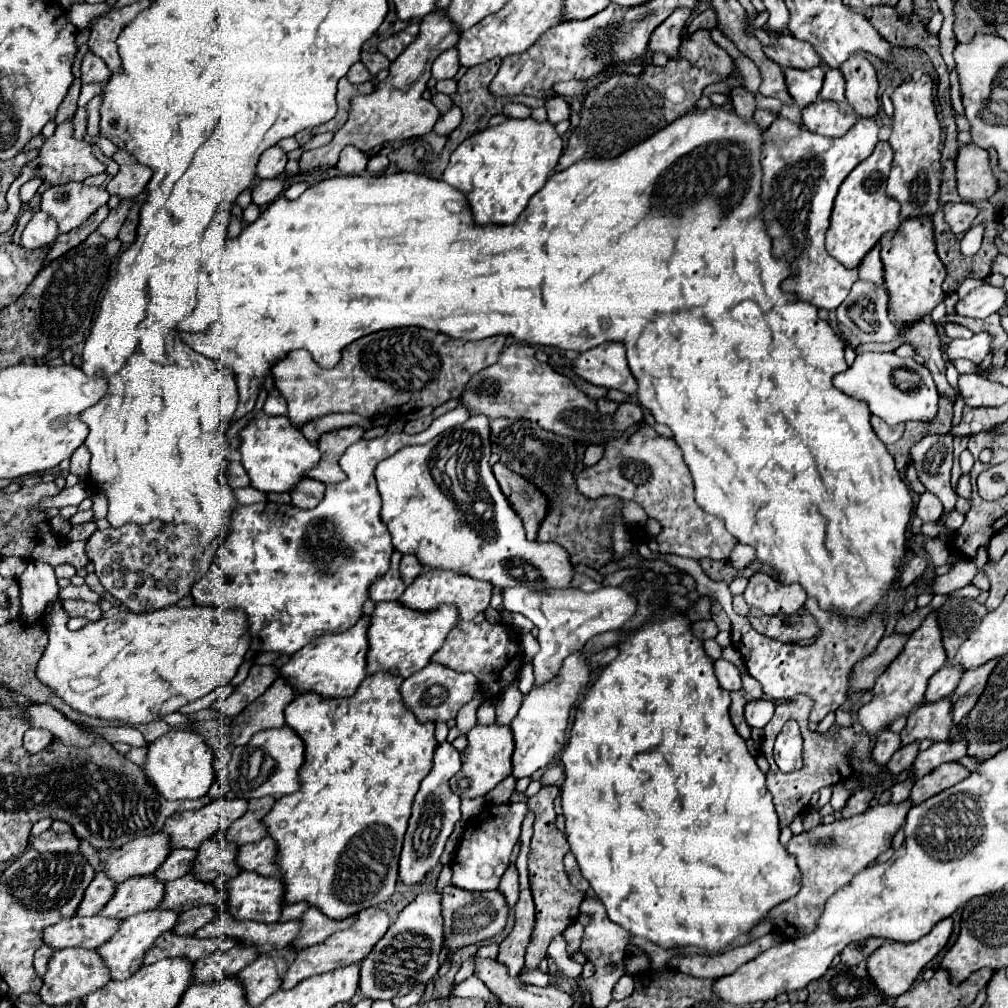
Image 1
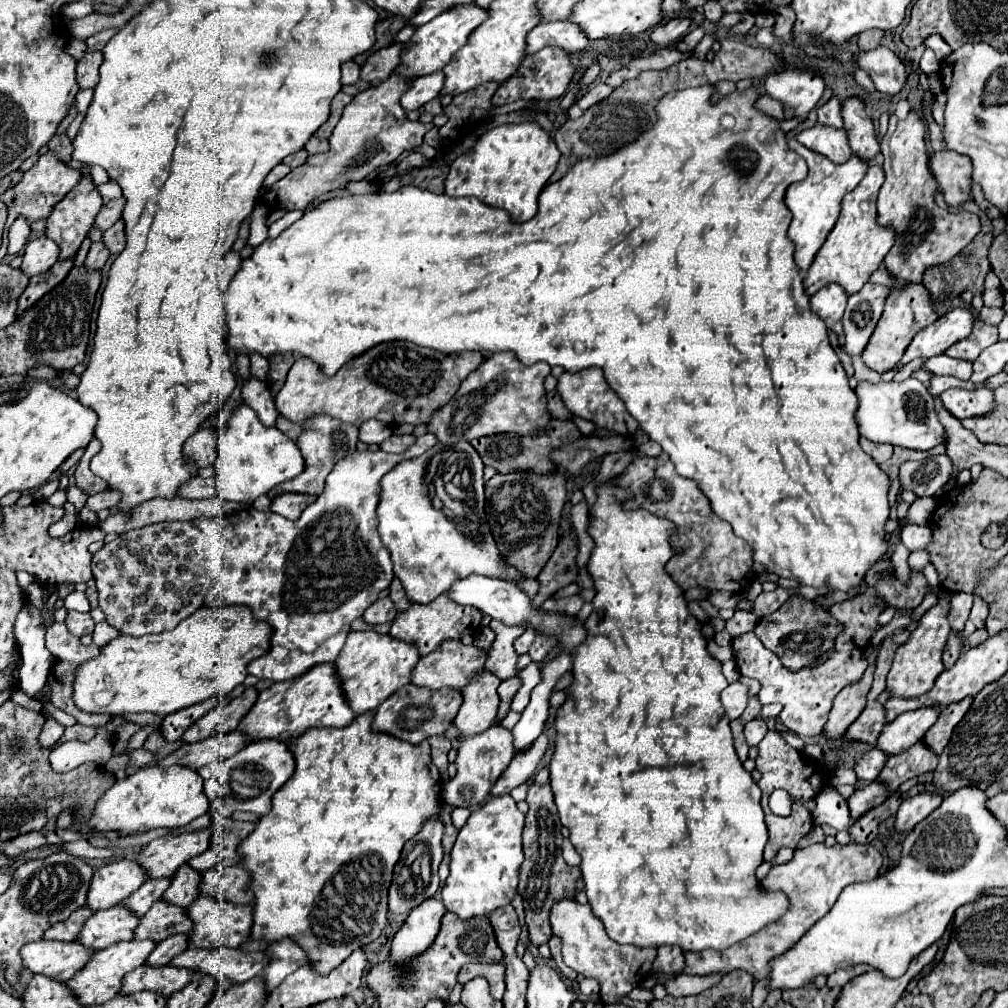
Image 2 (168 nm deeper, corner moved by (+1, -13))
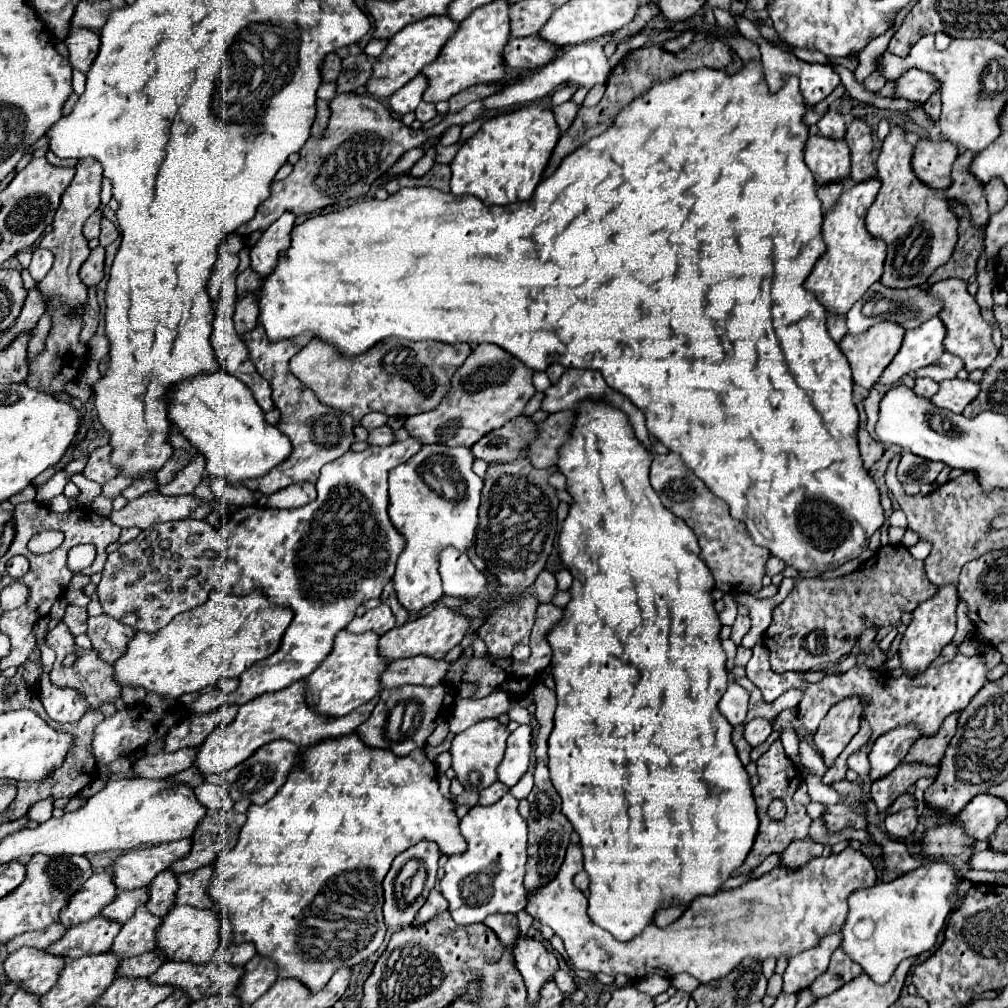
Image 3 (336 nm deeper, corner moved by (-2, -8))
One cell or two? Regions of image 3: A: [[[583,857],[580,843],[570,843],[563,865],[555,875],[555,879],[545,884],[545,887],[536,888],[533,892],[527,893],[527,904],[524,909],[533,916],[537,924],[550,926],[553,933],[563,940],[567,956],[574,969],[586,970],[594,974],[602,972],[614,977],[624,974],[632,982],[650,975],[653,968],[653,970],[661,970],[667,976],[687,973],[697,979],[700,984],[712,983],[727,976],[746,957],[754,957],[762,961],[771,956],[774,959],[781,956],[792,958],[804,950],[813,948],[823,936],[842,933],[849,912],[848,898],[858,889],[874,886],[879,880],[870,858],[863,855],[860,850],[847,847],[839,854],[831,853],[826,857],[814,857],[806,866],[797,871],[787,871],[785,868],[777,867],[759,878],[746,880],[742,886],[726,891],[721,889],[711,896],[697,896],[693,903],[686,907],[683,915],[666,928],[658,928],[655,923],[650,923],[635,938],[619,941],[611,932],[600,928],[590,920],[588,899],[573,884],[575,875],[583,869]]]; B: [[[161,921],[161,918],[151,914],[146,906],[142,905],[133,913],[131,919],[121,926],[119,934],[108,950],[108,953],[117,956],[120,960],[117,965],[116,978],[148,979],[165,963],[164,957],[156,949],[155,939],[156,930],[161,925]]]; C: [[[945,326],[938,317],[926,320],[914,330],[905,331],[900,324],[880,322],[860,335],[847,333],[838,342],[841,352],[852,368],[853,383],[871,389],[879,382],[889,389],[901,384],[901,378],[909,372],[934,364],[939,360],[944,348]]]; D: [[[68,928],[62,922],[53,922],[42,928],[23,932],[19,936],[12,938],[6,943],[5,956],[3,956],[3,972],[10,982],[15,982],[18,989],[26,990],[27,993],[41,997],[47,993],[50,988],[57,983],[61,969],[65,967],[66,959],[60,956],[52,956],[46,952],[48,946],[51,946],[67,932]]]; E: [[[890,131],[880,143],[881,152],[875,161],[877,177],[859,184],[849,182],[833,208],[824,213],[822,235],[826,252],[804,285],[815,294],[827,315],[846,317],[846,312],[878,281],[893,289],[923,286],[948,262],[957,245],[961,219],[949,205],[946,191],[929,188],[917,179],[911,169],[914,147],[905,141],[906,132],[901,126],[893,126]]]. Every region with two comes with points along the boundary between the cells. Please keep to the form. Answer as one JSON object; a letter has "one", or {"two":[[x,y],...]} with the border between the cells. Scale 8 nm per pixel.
{"A":"one","B":{"two":[[155,949],[153,948],[133,957],[126,957],[120,961]]},"C":{"two":[[906,331],[896,354],[880,373],[877,378],[878,381]]},"D":{"two":[[45,951],[34,947],[22,946],[5,955]]},"E":{"two":[[877,176],[879,189],[864,221],[866,229],[885,244],[880,280]]}}

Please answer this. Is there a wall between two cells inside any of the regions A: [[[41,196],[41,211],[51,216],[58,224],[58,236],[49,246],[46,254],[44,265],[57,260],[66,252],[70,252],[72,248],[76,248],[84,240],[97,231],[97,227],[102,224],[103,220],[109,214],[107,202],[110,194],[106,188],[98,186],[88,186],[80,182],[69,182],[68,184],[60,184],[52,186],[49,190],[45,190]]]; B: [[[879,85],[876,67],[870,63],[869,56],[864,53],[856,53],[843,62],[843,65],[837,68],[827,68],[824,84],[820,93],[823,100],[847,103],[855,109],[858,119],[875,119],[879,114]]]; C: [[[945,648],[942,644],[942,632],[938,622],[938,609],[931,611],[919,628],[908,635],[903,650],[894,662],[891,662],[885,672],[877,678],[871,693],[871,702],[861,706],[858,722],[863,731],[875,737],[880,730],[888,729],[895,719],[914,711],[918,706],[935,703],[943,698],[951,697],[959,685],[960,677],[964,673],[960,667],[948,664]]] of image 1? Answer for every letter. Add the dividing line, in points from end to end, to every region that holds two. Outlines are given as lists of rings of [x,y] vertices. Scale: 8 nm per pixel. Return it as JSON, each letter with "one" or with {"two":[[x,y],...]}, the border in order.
{"A":{"two":[[106,205],[101,206],[76,227],[66,232],[58,233]]},"B":{"two":[[839,69],[844,80],[844,95],[846,98]]},"C":{"two":[[947,664],[943,665],[928,680],[923,694],[924,702]]}}

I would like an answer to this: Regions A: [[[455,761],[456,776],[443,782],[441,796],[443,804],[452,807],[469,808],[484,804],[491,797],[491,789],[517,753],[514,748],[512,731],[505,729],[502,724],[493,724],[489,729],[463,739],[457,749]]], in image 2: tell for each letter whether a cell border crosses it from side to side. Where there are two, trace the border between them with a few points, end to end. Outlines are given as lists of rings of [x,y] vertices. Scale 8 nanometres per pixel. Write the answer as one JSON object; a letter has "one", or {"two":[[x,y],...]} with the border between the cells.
{"A":"one"}

